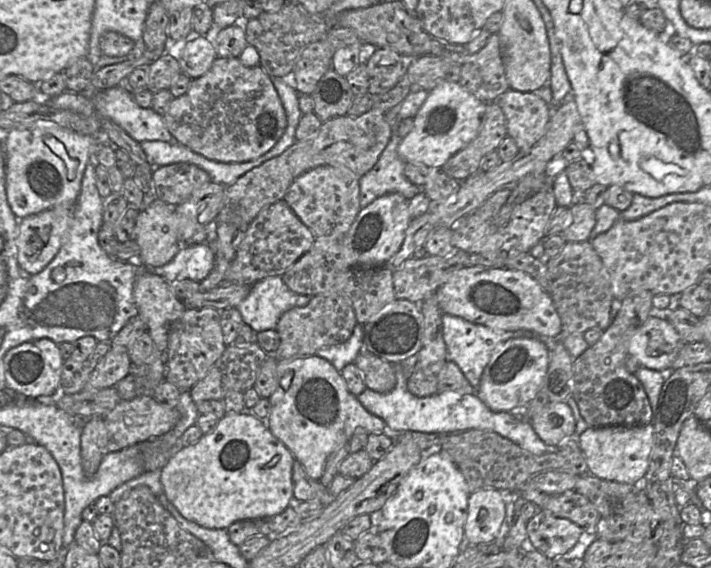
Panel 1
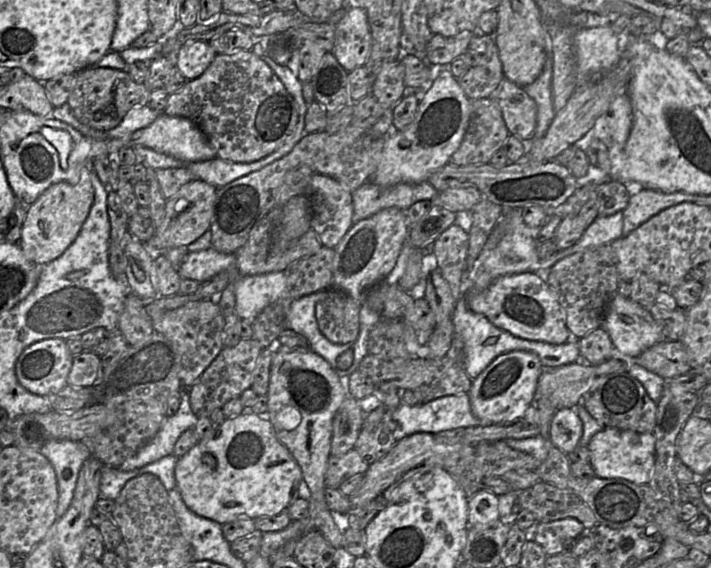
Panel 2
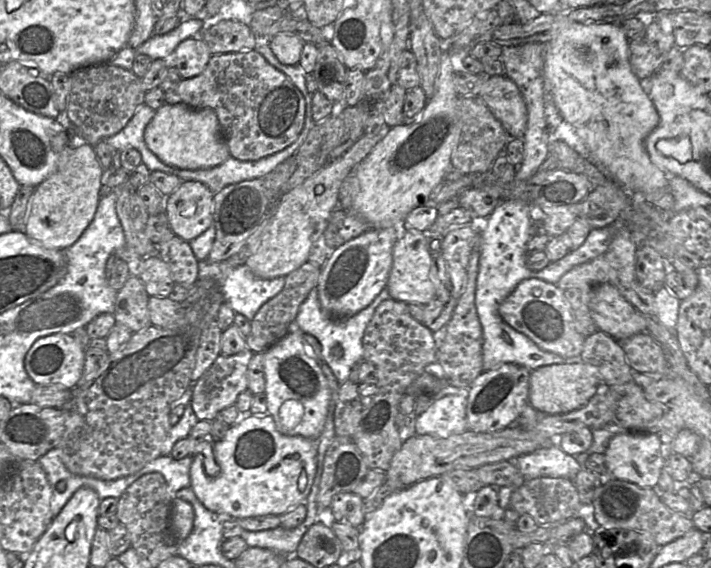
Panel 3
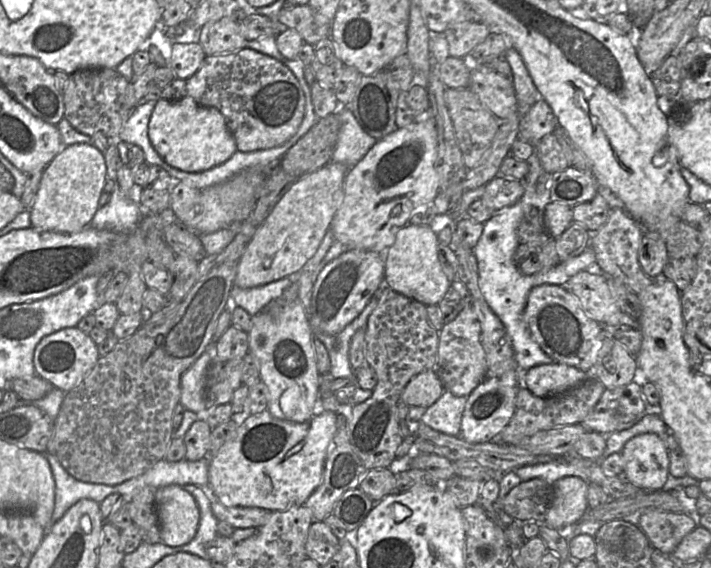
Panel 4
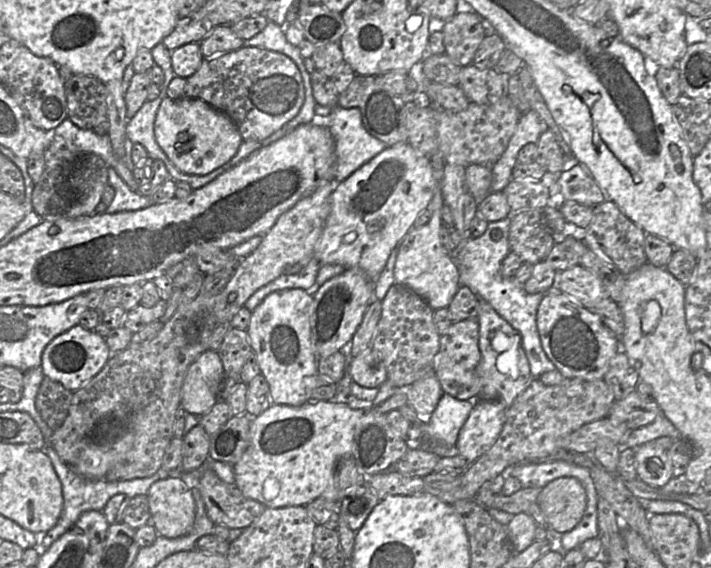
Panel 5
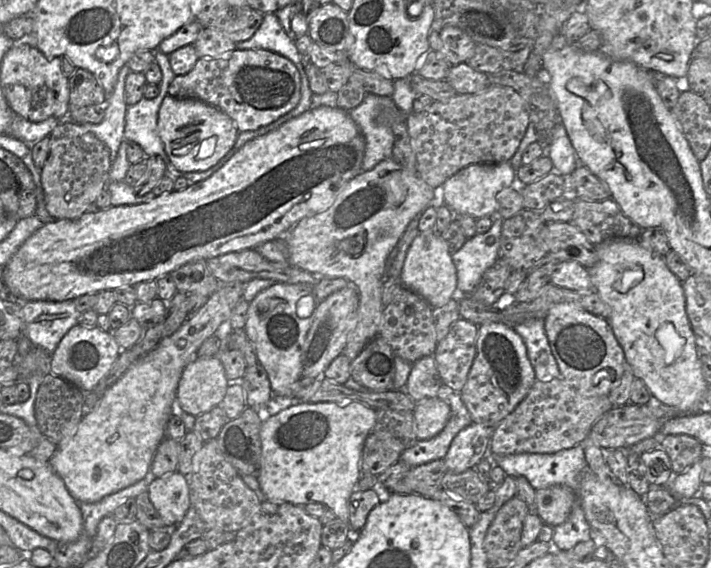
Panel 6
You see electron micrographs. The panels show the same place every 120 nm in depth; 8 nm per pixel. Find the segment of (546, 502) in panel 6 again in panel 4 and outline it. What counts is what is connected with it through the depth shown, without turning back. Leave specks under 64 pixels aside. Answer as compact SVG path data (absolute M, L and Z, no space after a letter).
M565 476L553 484L553 489L547 524L557 530L578 523L588 510L588 483L577 476Z

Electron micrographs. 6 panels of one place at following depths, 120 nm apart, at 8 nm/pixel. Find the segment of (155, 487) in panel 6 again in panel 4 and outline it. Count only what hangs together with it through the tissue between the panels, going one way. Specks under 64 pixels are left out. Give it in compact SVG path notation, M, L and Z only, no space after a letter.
M172 484L156 489L155 501L161 541L171 547L189 543L200 522L200 512L193 496L182 486Z

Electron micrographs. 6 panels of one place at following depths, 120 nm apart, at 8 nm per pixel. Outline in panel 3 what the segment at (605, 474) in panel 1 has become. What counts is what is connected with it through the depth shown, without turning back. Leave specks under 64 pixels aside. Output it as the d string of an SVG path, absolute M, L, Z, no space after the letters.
M628 432L611 438L605 450L608 475L619 480L635 483L642 488L652 488L658 483L666 459L657 433Z

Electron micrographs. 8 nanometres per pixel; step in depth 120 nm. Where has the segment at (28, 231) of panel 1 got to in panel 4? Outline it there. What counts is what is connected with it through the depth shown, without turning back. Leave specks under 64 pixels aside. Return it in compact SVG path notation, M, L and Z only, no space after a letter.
M92 144L63 146L43 170L36 197L30 206L31 227L58 233L76 233L90 225L106 181L104 154Z

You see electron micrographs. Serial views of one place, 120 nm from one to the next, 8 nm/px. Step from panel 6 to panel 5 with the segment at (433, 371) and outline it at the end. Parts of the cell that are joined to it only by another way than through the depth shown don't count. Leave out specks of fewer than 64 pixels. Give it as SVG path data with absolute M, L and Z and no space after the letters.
M429 373L408 386L401 388L407 396L409 405L425 423L429 419L443 396L443 389L435 373Z

